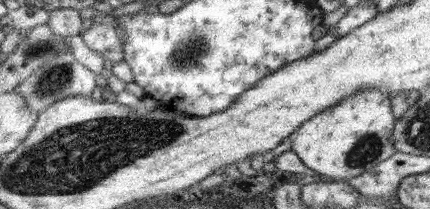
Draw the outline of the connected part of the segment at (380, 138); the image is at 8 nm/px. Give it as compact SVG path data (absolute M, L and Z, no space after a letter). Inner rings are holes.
M362 90L302 124L290 137L291 149L316 173L332 177L332 181L349 180L378 167L397 152L393 139L396 123L390 93Z

